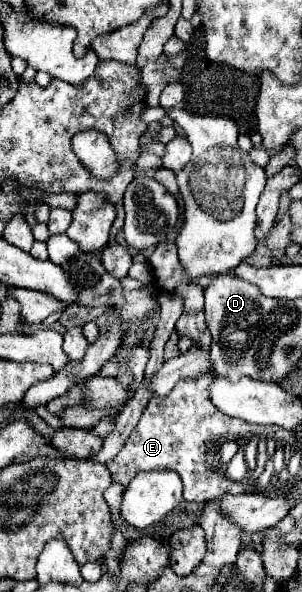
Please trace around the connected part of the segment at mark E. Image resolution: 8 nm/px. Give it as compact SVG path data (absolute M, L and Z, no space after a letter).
M205 373L199 379L185 379L175 385L175 389L167 397L151 397L139 425L127 439L125 447L119 451L119 455L107 463L107 469L111 471L111 477L115 483L127 487L129 481L143 471L153 469L171 469L179 473L183 485L185 485L185 499L193 503L211 501L223 493L245 493L245 485L229 481L223 473L213 471L211 463L207 463L205 455L211 459L215 453L213 448L217 443L225 439L243 439L251 435L259 437L279 437L281 429L275 429L273 425L251 425L243 419L229 417L221 413L209 397L209 385L213 383L215 373Z

